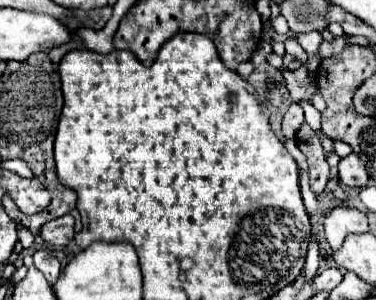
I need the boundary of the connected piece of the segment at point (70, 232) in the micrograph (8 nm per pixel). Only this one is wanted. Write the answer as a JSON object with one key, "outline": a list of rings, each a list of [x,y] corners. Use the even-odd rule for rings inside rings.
{"outline":[[[70,214],[60,216],[56,220],[46,222],[40,228],[40,236],[48,242],[48,244],[56,244],[56,246],[66,246],[70,242],[70,238],[74,238],[74,218]]]}

